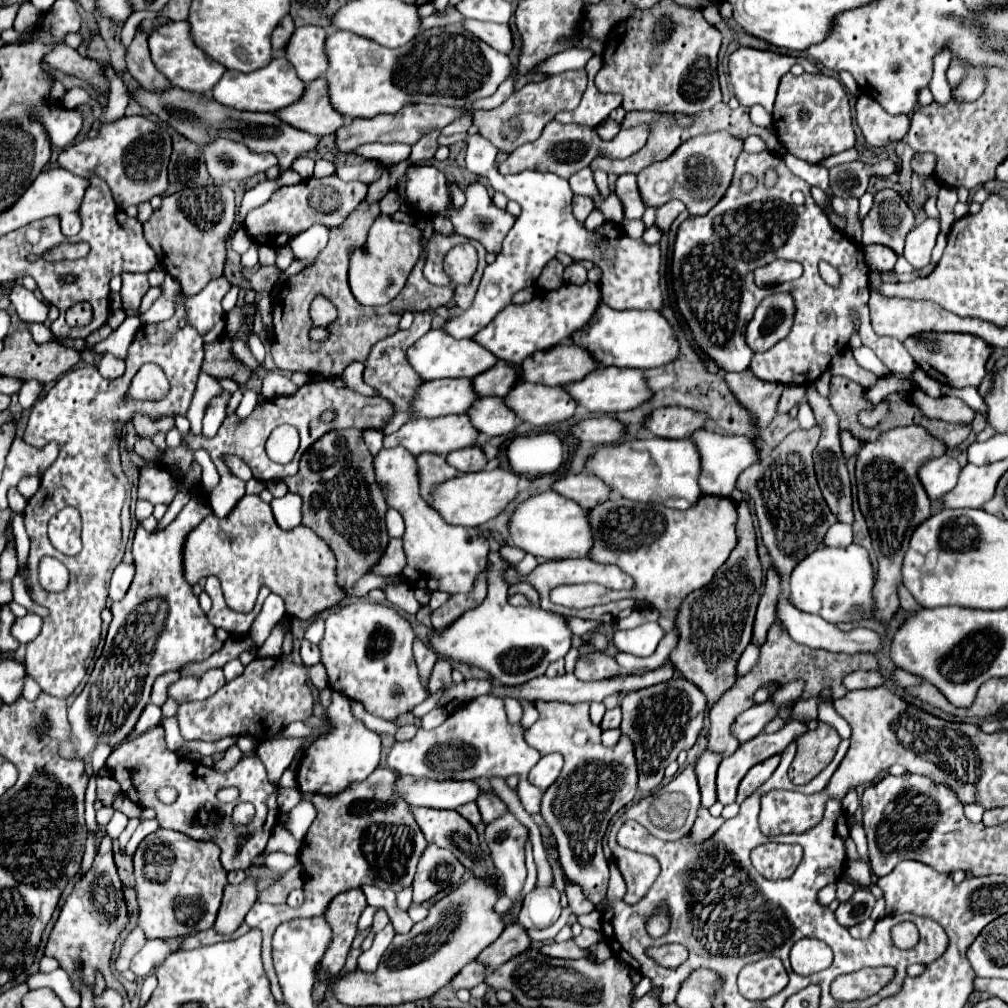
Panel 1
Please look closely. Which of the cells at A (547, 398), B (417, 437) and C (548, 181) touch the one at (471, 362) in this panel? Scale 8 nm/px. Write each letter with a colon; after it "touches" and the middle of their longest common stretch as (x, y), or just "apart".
A: apart
B: apart
C: touches (454, 336)

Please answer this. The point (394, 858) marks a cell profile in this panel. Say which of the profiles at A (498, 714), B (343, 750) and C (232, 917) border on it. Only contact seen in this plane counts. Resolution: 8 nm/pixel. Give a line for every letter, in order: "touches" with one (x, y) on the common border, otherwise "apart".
A: touches (394, 771)
B: touches (346, 787)
C: touches (249, 909)

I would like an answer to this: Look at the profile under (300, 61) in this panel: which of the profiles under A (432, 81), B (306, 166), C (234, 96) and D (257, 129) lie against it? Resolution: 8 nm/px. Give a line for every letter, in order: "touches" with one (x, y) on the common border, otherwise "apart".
A: touches (326, 54)
B: apart
C: touches (294, 69)
D: apart

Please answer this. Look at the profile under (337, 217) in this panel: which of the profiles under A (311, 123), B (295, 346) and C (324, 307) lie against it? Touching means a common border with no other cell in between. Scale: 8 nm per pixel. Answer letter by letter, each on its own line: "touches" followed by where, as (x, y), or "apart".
A: apart
B: touches (348, 215)
C: apart

